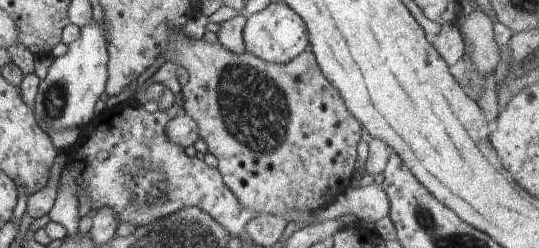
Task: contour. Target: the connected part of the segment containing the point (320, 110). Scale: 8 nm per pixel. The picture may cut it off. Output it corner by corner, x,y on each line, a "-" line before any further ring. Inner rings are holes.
184,29
178,30
171,35
171,41
168,45
167,52
164,54
167,60
176,62
188,70
189,80
185,86
181,88
183,108
199,128
199,136
208,145
208,153
213,153
217,158
217,169
222,175
223,181
230,187
230,190
236,195
236,198
243,204
249,206
256,214
280,214
296,209
298,211
306,210
314,212
320,207
326,206
337,196
340,196
344,189
350,186
350,181
354,178
354,170
356,164
356,146
360,144
362,138
362,125
356,120
350,111
346,108
340,93
332,86
332,83
322,74
321,68
316,62
313,50
310,46
305,48
298,56
295,56
289,63
277,65
267,63
252,53
244,52
241,55
230,52
222,45
206,43
202,38
190,38

